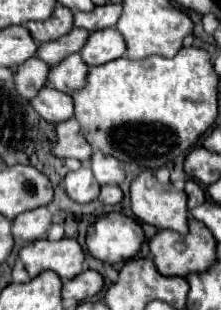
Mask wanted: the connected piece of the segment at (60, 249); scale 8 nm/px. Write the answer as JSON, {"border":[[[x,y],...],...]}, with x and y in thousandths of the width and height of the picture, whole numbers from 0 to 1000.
{"border":[[[276,768],[258,781],[231,774],[158,774],[95,800],[95,845],[113,852],[140,897],[204,871],[258,877],[285,903],[339,897],[376,877],[376,800],[339,768]]]}

